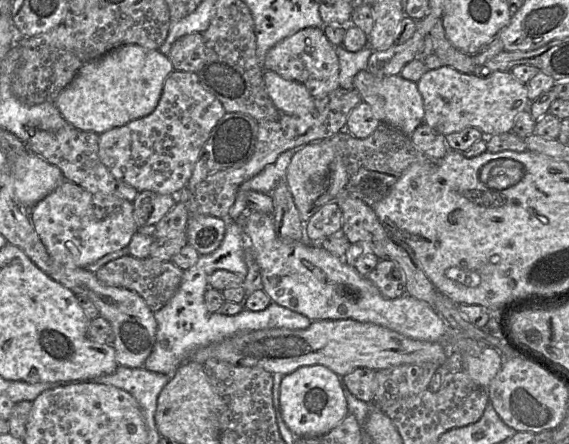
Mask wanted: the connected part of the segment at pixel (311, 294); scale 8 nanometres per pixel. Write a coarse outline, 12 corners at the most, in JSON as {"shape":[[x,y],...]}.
{"shape":[[272,215],[241,225],[272,302],[311,321],[352,319],[460,351],[484,388],[497,350],[427,302],[387,299],[320,245],[280,239]]}

